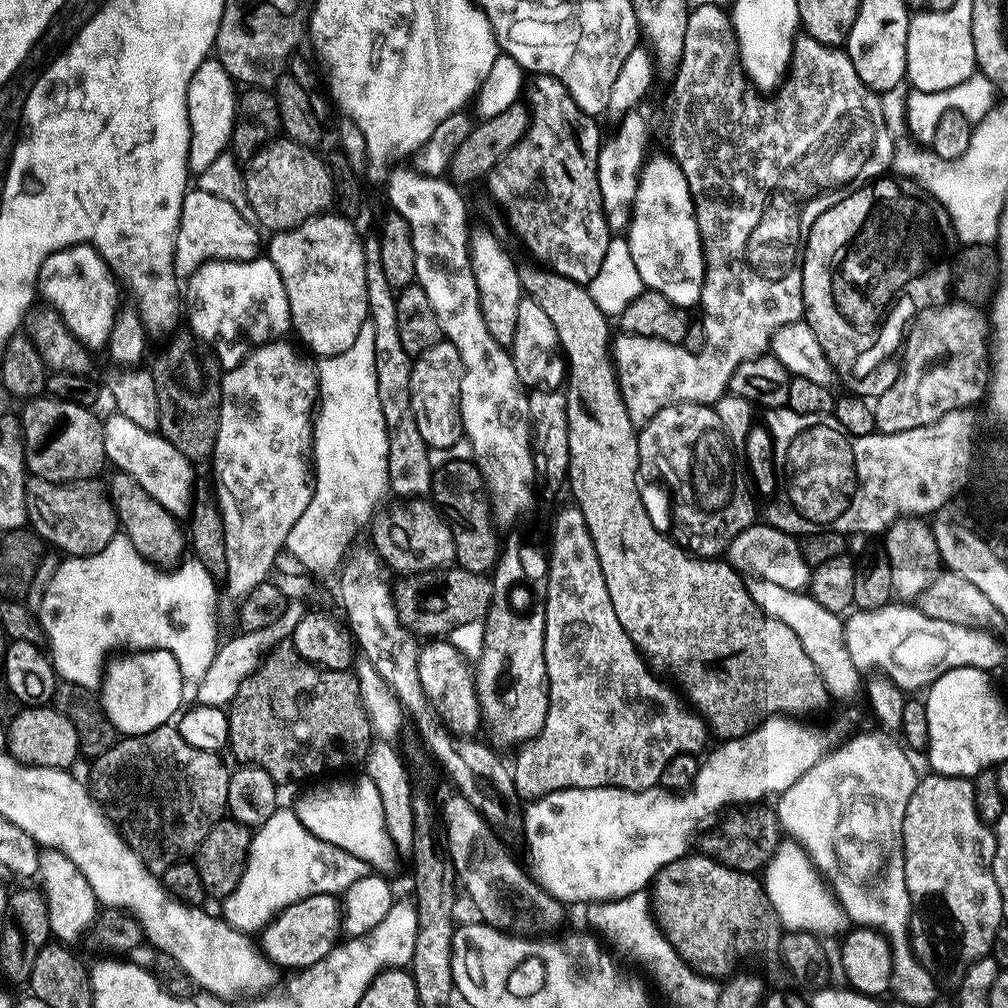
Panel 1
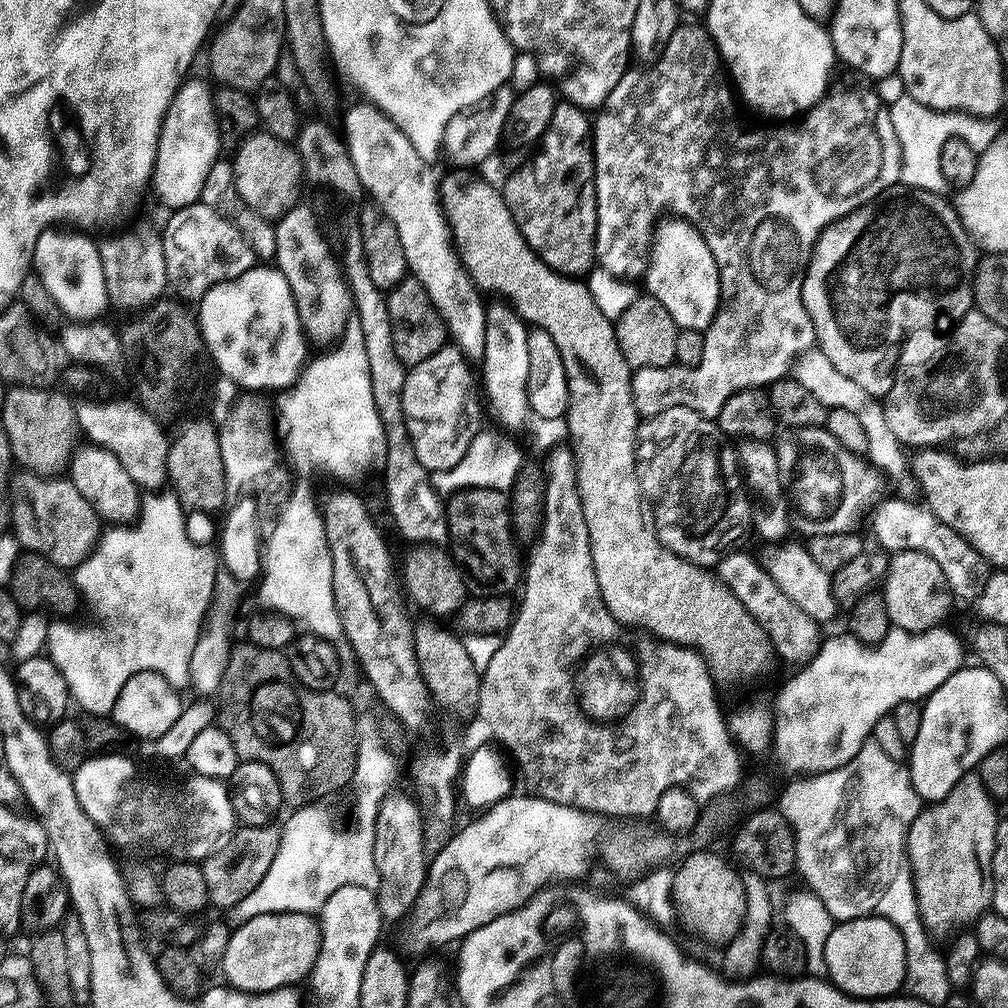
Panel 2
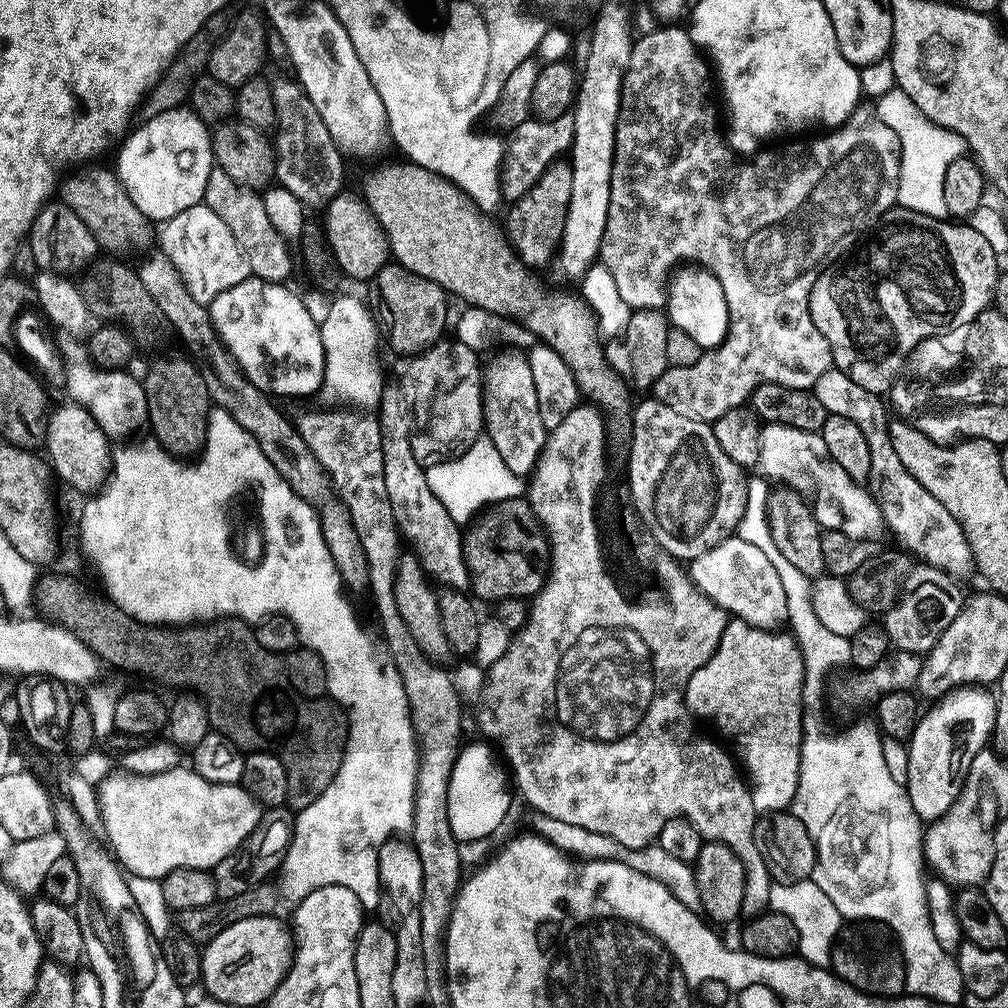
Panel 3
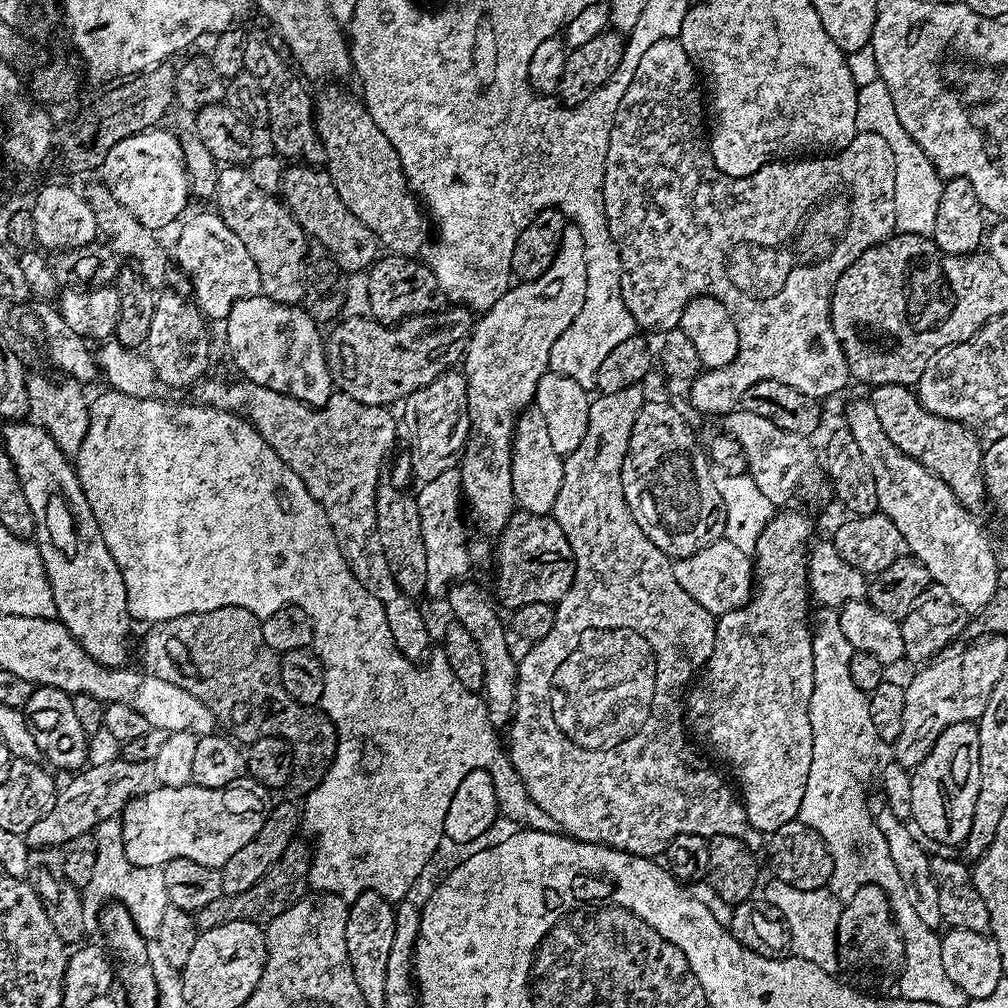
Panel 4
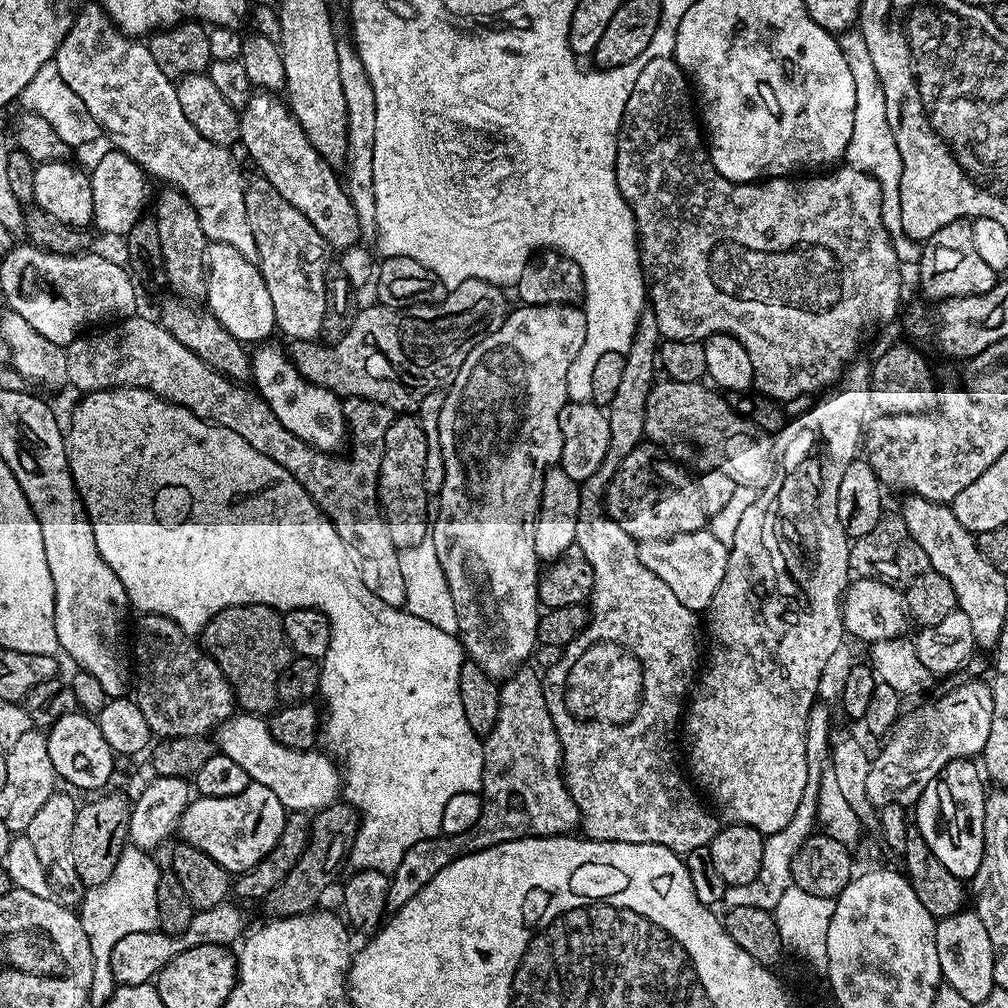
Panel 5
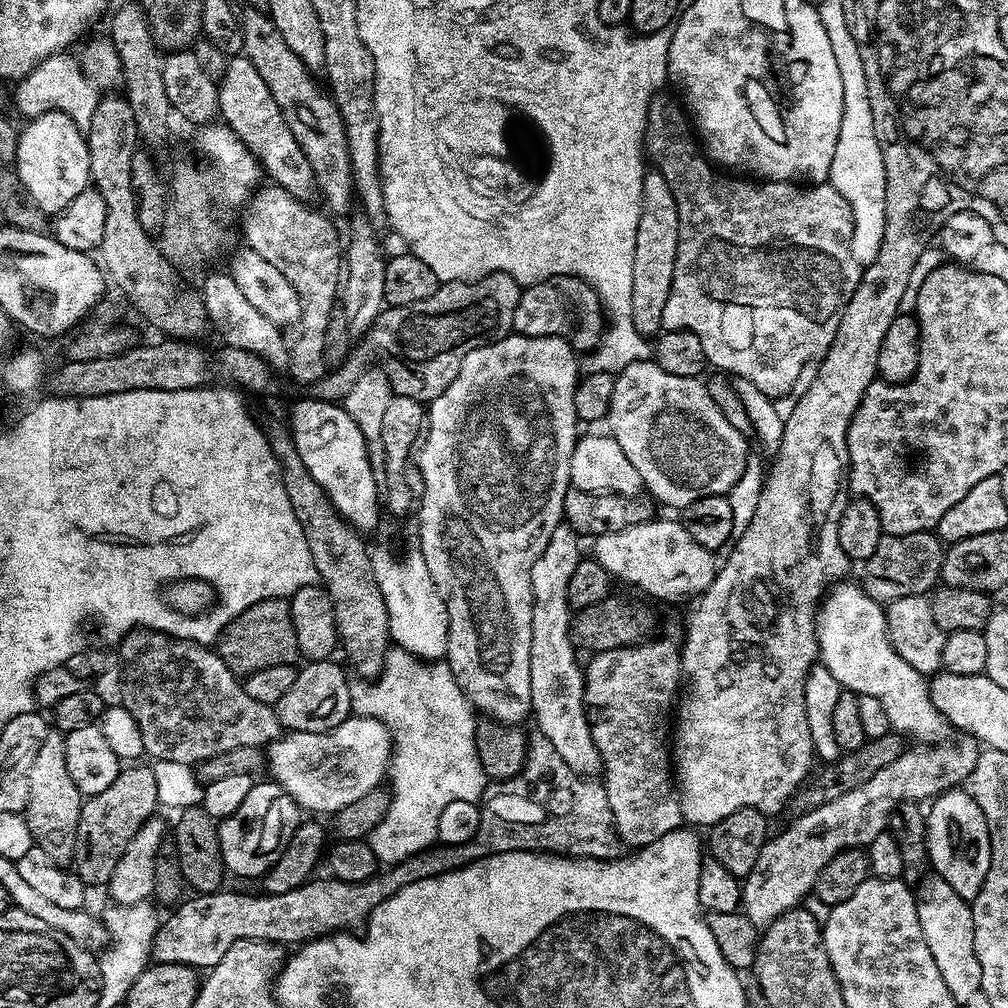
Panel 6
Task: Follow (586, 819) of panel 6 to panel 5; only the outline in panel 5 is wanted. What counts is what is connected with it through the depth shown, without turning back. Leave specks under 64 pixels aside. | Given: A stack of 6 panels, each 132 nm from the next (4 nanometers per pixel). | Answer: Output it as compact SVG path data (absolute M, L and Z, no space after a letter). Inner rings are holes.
M521 666L507 677L500 684L500 697L498 698L498 718L494 730L490 730L488 736L483 737L484 745L484 787L482 789L482 814L478 818L478 822L470 830L466 830L462 834L438 835L434 838L426 838L422 842L414 842L414 846L410 846L410 850L406 850L406 854L402 854L402 862L398 862L398 866L390 874L388 881L388 906L389 909L395 910L406 906L406 902L410 898L414 898L414 894L418 894L418 890L422 890L422 886L426 886L426 882L430 882L430 878L434 878L434 874L438 874L438 870L442 870L442 866L450 866L450 862L454 862L463 856L469 856L475 852L480 852L484 848L489 848L495 844L502 842L510 842L517 840L523 836L562 836L572 834L577 831L580 823L580 811L574 802L574 798L570 794L570 790L564 784L564 759L562 758L562 746L558 742L558 734L554 730L554 722L550 718L550 710L546 706L546 694L544 693L544 682L541 673L535 672L529 666ZM225 902L213 908L199 909L193 915L190 926L186 926L186 930L179 932L176 936L171 936L169 932L159 930L126 934L126 938L118 938L118 946L114 946L112 951L112 979L117 985L147 984L171 962L173 956L182 954L188 948L202 946L203 944L232 946L232 943L234 943L233 945L235 945L238 937L245 931L245 928L243 928L243 910L235 908L232 902Z

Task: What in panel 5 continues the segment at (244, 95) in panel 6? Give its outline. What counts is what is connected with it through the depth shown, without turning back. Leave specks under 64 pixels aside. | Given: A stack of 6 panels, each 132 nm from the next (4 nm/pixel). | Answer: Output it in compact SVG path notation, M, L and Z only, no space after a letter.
M268 90L257 91L246 102L239 113L240 138L250 159L256 163L255 171L264 176L298 210L308 219L310 226L322 234L329 249L343 250L351 248L361 239L353 207L344 189L341 177L336 177L337 169L327 164L314 150L306 138L302 126L292 116L288 106Z

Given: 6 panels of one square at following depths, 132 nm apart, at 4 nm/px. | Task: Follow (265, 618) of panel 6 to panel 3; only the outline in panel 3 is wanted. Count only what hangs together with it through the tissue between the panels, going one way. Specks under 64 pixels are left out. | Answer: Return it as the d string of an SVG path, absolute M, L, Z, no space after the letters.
M52 572L49 576L41 575L36 581L34 587L34 608L37 608L39 615L47 620L50 624L56 624L59 628L64 628L70 634L74 634L74 638L78 638L85 644L90 651L96 656L97 661L113 664L116 668L125 668L128 672L160 672L163 668L177 668L176 676L180 680L193 680L198 687L204 691L202 700L207 705L208 722L215 731L220 732L228 740L234 741L237 748L245 753L249 752L272 752L281 762L284 763L284 769L288 775L288 798L287 807L292 807L293 813L298 813L306 806L310 806L310 802L317 800L322 794L322 790L326 790L326 786L330 786L330 782L334 782L334 778L338 774L338 770L344 761L344 751L348 745L348 713L341 708L339 704L328 698L309 699L292 689L292 684L288 680L288 674L284 670L281 657L277 653L266 650L258 642L255 631L247 623L241 622L235 618L222 618L217 622L210 622L201 626L190 626L181 630L165 628L162 626L153 626L151 624L142 624L139 620L131 619L124 615L111 599L105 598L103 595L95 596L86 585L80 580L75 580L72 576L63 576L60 572Z

